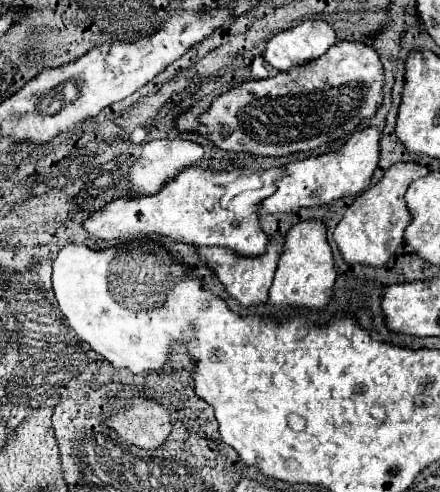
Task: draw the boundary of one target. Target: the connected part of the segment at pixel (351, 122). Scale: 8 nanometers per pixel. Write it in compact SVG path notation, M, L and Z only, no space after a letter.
M340 40L320 56L320 62L304 66L304 70L292 70L292 74L274 74L266 80L244 82L216 98L210 110L200 116L202 126L206 126L206 130L202 128L202 134L206 132L208 140L228 152L248 152L254 156L290 156L296 152L310 152L342 140L346 134L352 134L362 120L372 118L382 104L382 88L384 66L372 42Z

